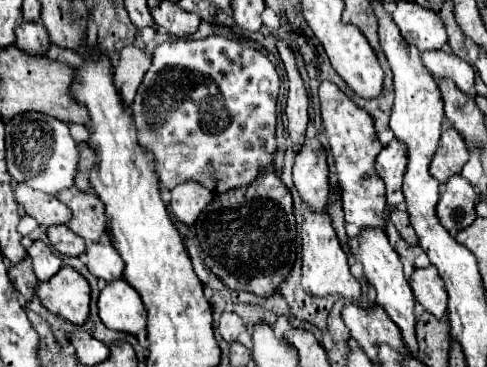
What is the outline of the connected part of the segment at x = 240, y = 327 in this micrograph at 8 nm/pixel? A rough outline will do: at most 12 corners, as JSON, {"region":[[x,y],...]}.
{"region":[[234,312],[220,316],[218,332],[226,342],[236,342],[246,330]]}

